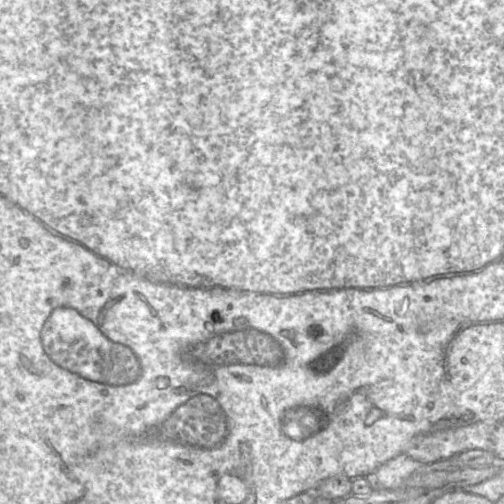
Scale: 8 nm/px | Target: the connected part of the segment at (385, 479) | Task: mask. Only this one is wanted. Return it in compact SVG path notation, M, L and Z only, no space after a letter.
M400 454L379 466L375 473L377 475L378 481L380 482L381 489L396 490L407 488L405 487L406 480L416 469L422 465L426 464L422 464L416 460L413 460L406 454Z

